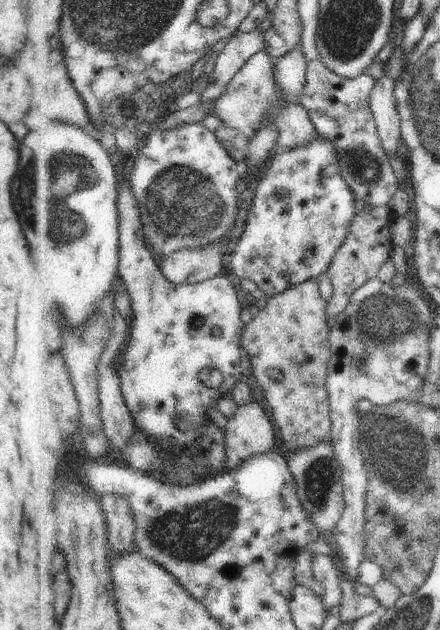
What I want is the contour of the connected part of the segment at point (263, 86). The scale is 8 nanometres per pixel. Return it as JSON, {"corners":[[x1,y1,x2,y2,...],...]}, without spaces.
{"corners":[[266,50,260,51,230,82,226,92,215,102,211,115,220,118,227,127,245,132,252,138,260,127,274,121,281,130,281,151,310,146,321,134,312,120,308,107,290,103,277,83,277,60]]}

